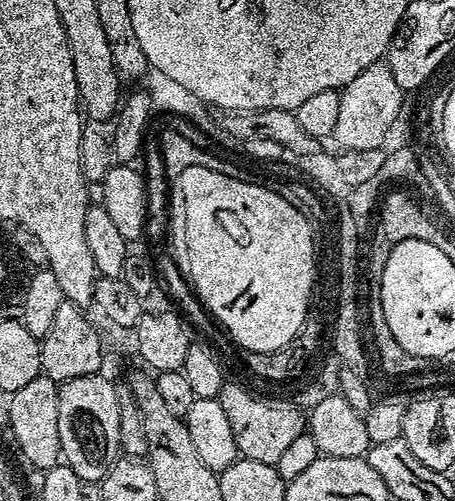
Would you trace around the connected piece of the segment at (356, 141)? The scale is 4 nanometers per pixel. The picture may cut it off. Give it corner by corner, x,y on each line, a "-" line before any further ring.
379,62
368,66
368,70
360,70
360,74
356,74
356,78
352,78
352,82
348,82
345,88
340,92
340,114
336,121
336,130
332,137
333,143
338,143
337,146
342,150
372,150
373,148
382,148
385,145
386,135
390,132
390,127
398,120
398,115
402,112
402,99
404,99
404,93
400,86
396,86
396,80
392,78
392,72
388,70
388,66
385,62

